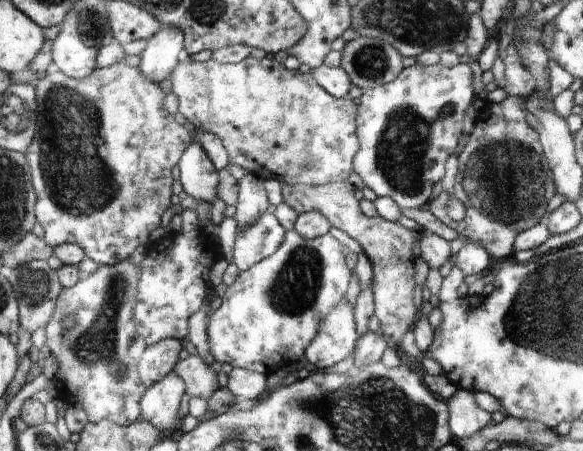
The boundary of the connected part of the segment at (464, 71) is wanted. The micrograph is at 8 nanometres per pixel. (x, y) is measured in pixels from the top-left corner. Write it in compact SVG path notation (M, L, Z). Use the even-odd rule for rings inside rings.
M439 63L427 67L415 64L405 68L396 80L363 92L357 106L356 121L360 151L353 160L353 171L361 177L363 185L373 190L377 197L390 197L402 212L425 207L425 202L430 202L433 184L443 178L445 162L455 152L463 134L463 118L475 98L471 82L473 74L467 64L460 63L453 68L446 68Z

